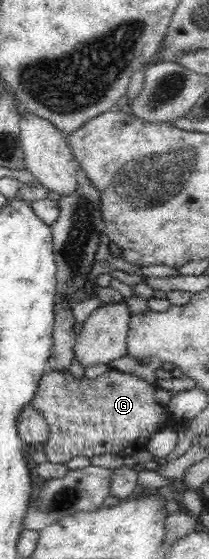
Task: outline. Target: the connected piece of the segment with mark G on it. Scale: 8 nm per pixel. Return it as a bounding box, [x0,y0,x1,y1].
[28,369,172,464]

